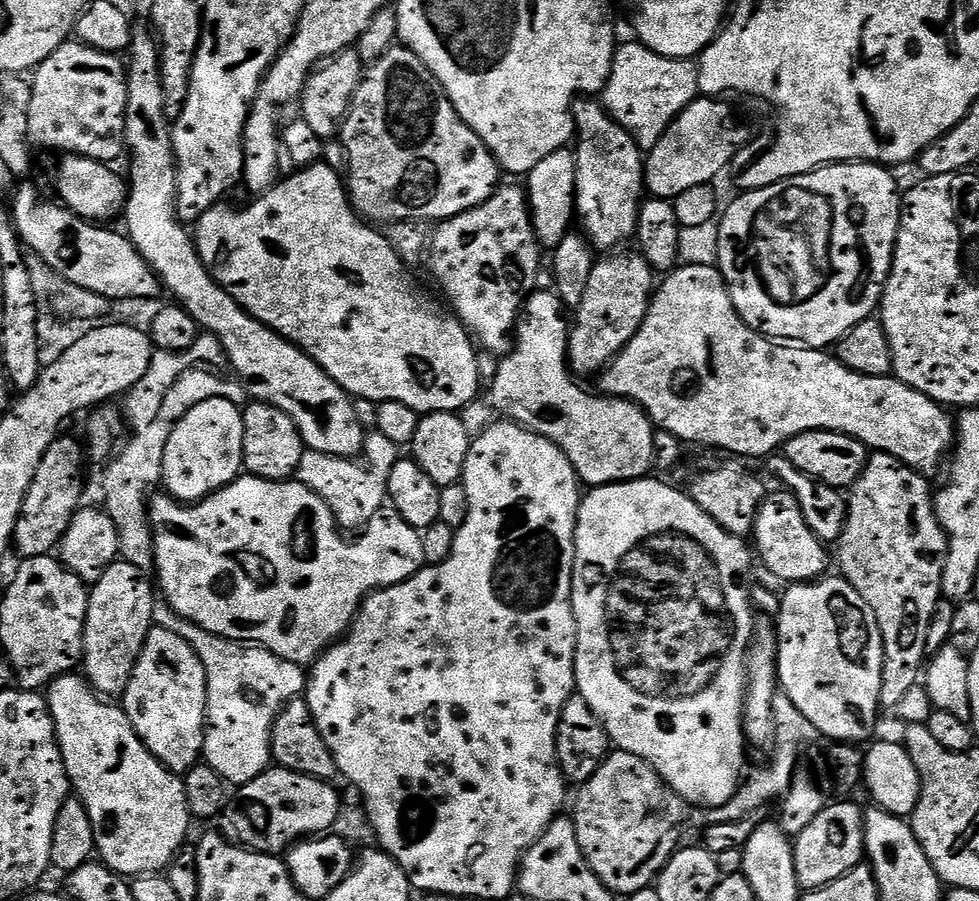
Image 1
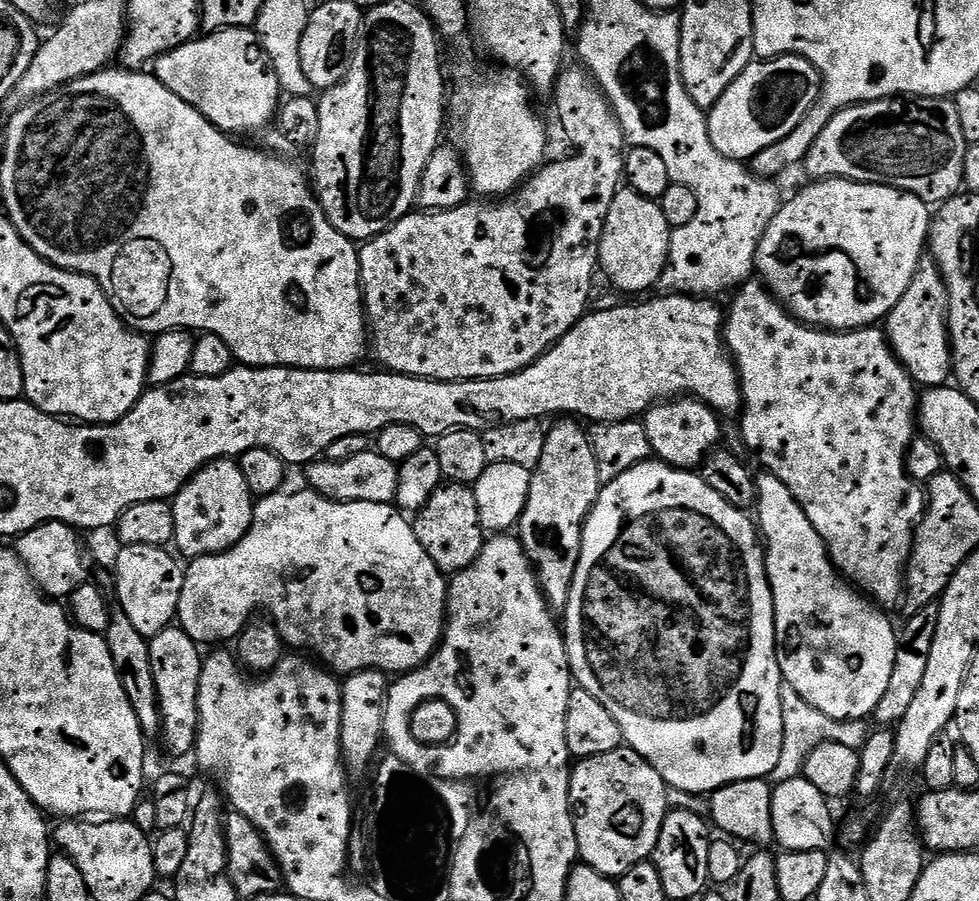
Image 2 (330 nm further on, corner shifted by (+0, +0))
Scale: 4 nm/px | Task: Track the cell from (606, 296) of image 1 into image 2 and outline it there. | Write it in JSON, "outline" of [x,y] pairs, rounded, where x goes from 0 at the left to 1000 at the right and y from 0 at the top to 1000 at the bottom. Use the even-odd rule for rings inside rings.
{"outline":[[[640,206],[634,208],[623,224],[623,238],[617,243],[613,265],[611,297],[621,305],[621,311],[633,324],[658,324],[670,320],[682,293],[682,279],[686,253],[680,246],[671,223],[652,215]]]}

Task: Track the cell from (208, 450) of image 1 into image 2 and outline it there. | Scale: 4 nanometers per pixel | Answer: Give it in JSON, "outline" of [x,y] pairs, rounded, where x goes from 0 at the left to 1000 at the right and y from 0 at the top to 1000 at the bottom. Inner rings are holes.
{"outline":[[[240,509],[221,511],[200,524],[184,541],[175,556],[178,570],[178,608],[185,618],[199,619],[202,617],[218,617],[221,613],[230,613],[238,608],[253,590],[257,582],[257,565],[259,552],[255,539],[251,539],[251,531],[247,531],[247,522]]]}

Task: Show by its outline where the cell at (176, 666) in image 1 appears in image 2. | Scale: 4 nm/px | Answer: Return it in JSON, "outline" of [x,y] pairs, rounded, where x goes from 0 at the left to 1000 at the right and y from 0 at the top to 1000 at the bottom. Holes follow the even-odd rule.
{"outline":[[[183,695],[166,697],[161,705],[154,707],[153,730],[157,746],[157,761],[163,785],[163,810],[165,822],[180,839],[188,839],[197,834],[200,827],[200,806],[204,798],[200,792],[202,757],[206,724]]]}

